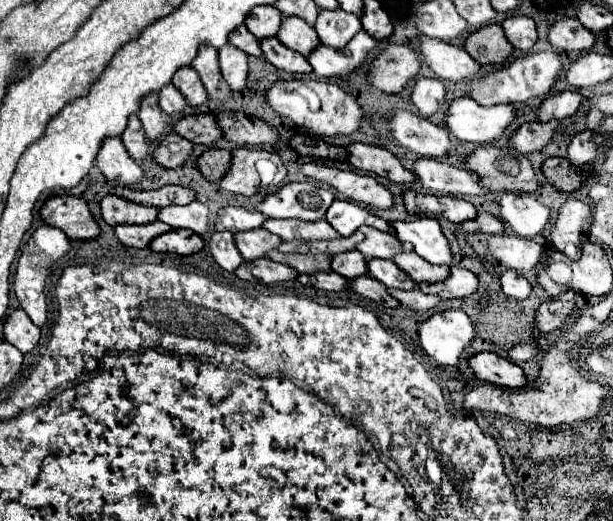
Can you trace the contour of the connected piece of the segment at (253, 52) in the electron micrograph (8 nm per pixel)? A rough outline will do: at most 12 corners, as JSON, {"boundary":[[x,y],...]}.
{"boundary":[[246,26],[236,28],[228,42],[248,56],[262,56],[260,42]]}

